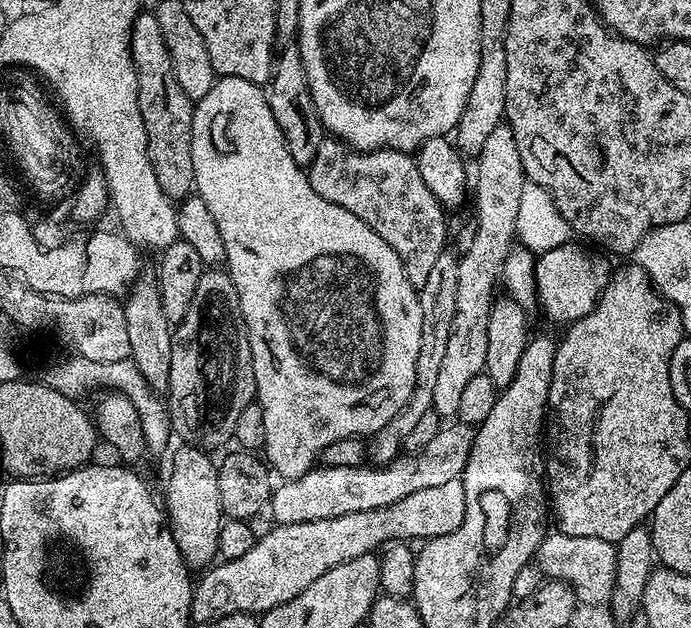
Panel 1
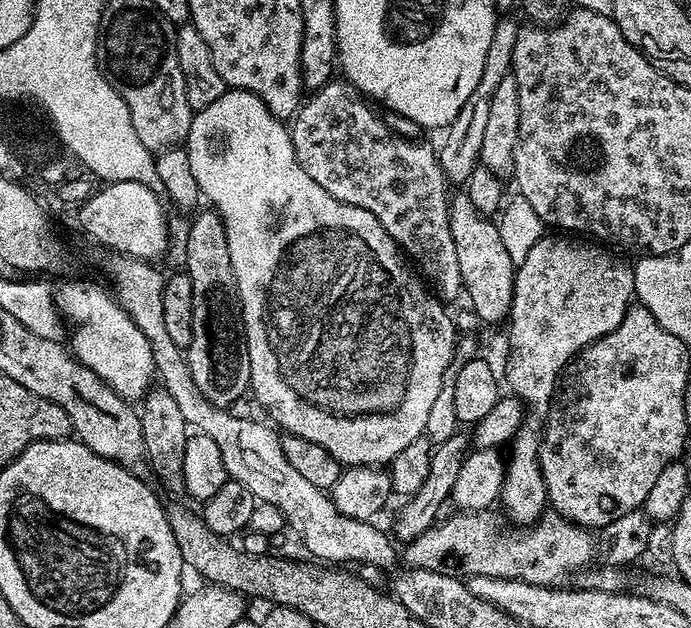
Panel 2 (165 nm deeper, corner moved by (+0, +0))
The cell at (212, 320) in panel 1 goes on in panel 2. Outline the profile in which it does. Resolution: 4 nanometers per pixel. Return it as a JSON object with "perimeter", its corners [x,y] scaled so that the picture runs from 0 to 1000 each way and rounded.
{"perimeter":[[[311,334],[300,336],[285,336],[278,346],[285,344],[272,357],[269,411],[263,422],[278,446],[281,475],[281,538],[269,557],[269,568],[275,602],[292,632],[313,650],[329,651],[360,623],[362,570],[339,424],[333,424],[333,398],[327,392],[327,360]]]}

